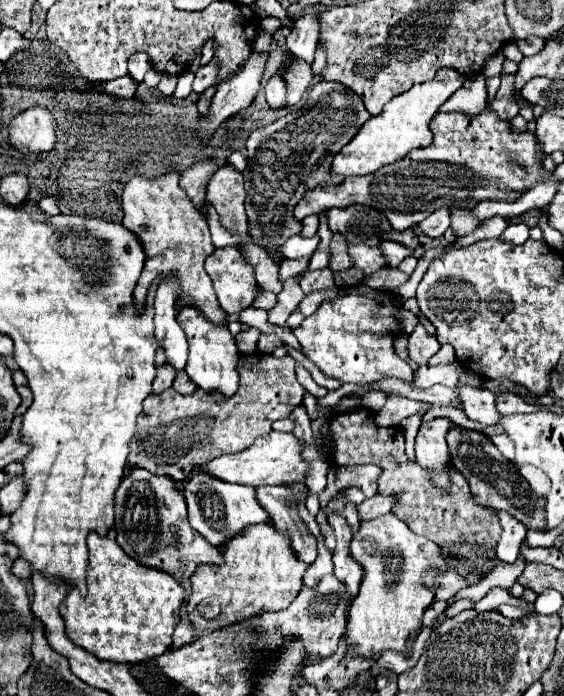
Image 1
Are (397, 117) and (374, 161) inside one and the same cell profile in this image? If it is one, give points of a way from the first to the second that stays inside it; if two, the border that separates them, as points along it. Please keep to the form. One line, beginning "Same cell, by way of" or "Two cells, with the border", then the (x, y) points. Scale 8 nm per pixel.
Same cell, by way of (385, 139)

